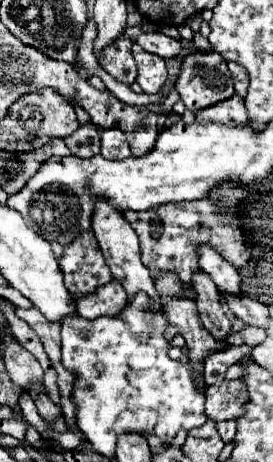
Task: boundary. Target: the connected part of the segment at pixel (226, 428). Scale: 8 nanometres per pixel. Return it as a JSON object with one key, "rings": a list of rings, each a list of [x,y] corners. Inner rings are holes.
{"rings":[[[235,421],[233,423],[217,423],[217,431],[219,431],[223,443],[229,443],[229,441],[233,441],[233,437],[237,433],[237,423]]]}

